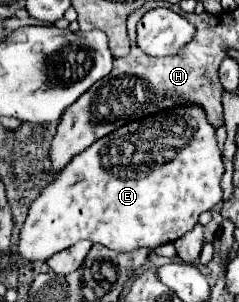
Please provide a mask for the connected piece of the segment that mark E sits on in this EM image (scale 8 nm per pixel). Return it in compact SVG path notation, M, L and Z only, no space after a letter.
M183 106L145 120L129 122L77 154L37 196L21 230L17 256L27 260L47 260L79 240L91 240L93 244L103 244L117 252L131 252L137 248L155 250L185 236L193 230L201 212L213 210L213 206L221 202L221 176L223 156L217 148L215 128L207 122L201 108Z

